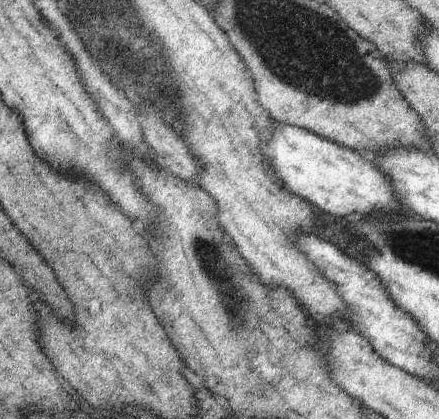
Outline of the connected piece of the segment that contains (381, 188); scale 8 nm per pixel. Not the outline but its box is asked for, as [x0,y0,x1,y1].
[262,122,398,216]

